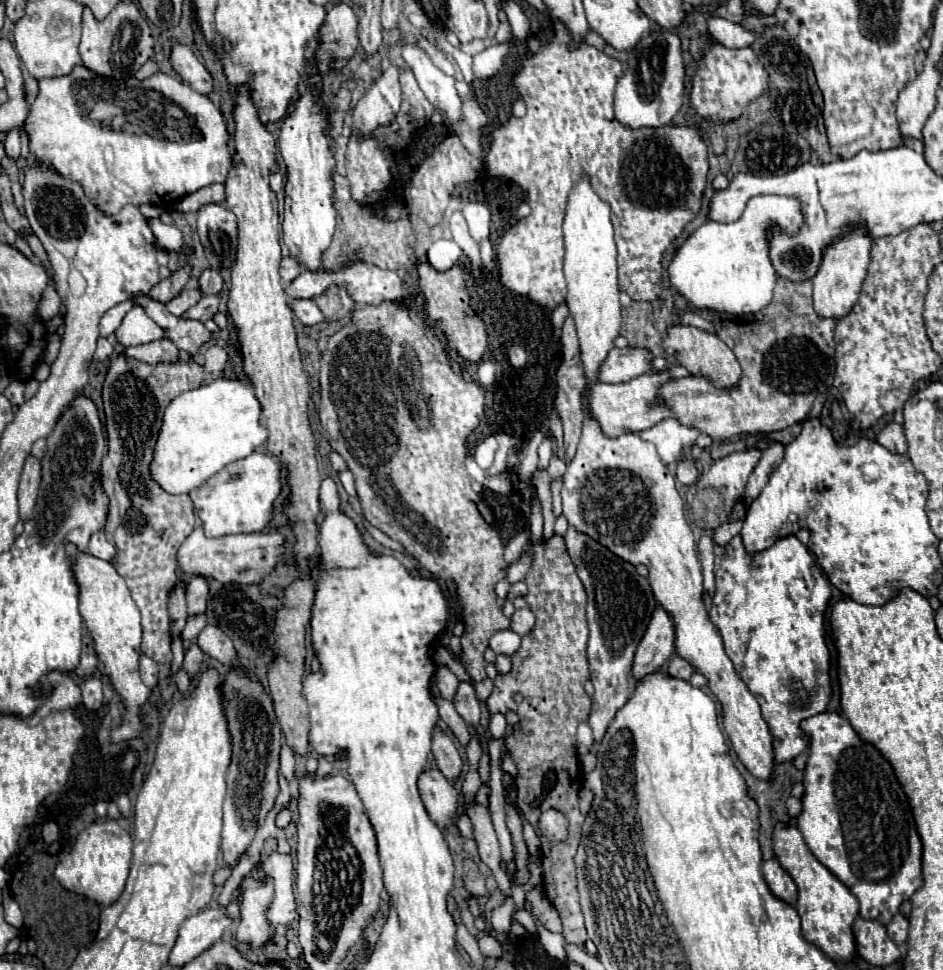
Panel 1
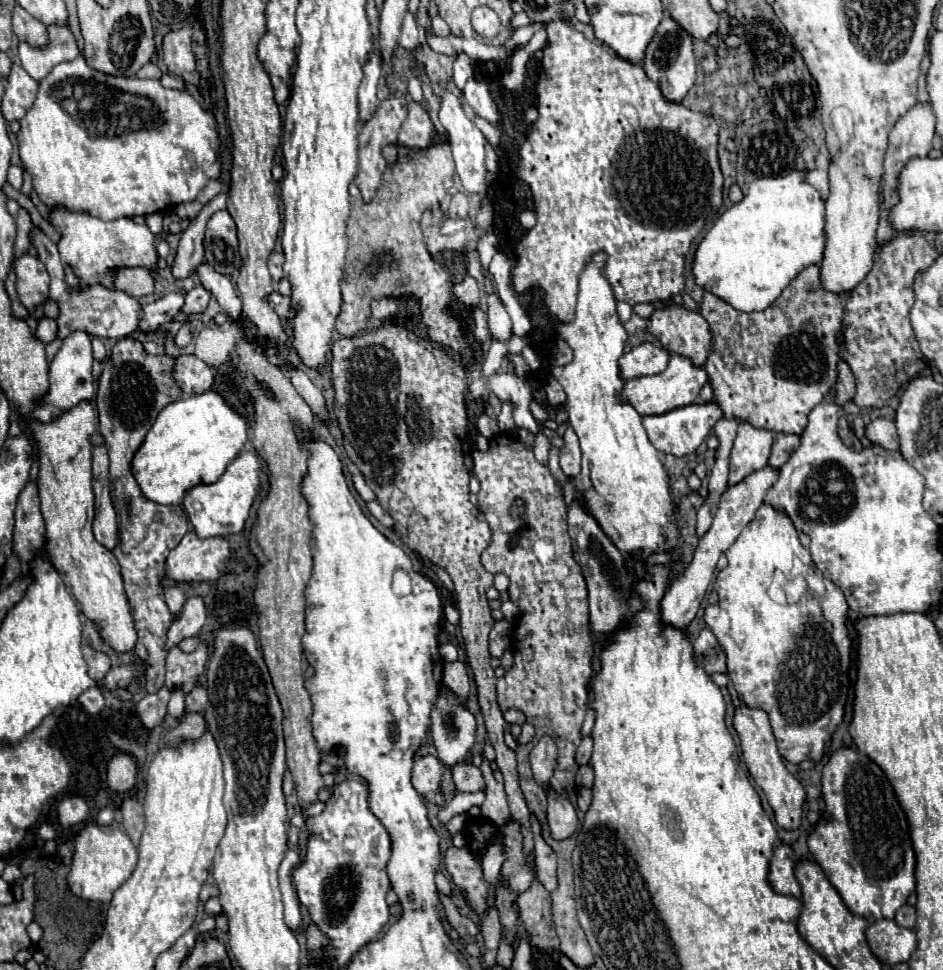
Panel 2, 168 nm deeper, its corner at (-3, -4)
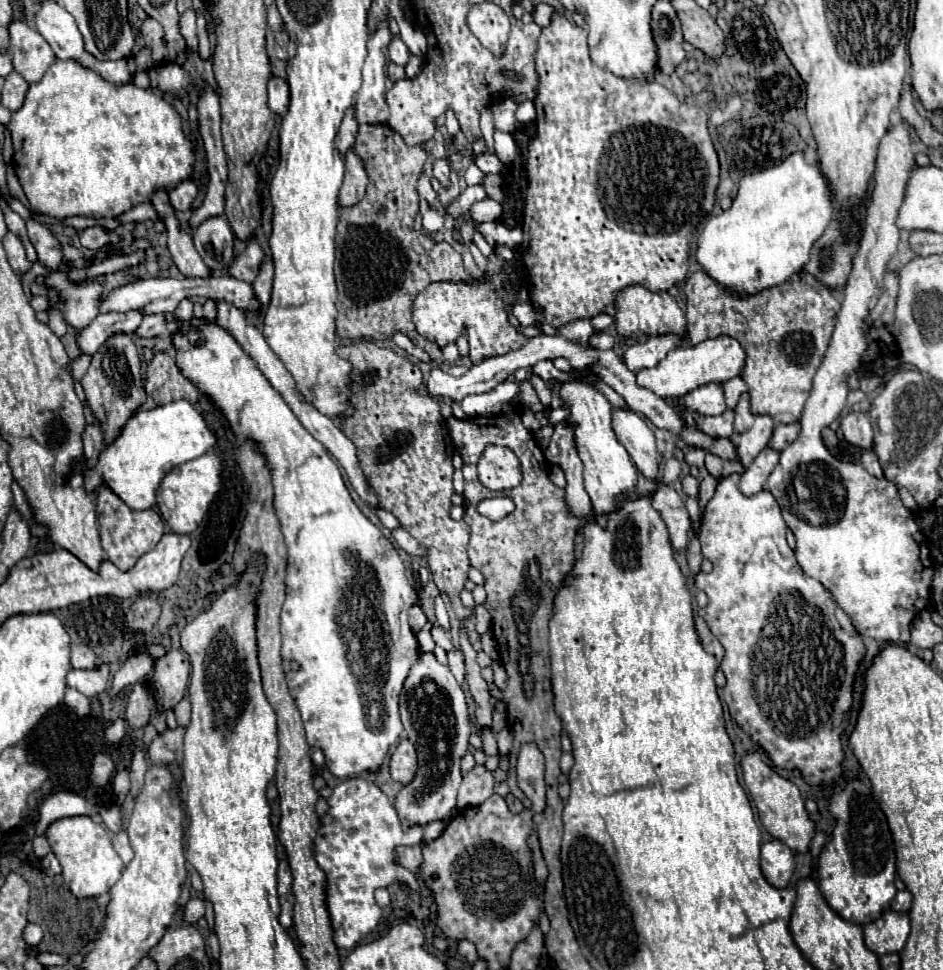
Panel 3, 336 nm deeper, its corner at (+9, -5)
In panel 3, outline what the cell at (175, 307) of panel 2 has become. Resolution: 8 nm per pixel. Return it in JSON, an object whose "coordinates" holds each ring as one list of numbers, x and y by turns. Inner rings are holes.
{"coordinates":[[138,311,130,313,100,313,94,317,90,325,86,325,82,331,76,333,76,345,82,353,94,355,96,349,108,339,108,335,114,335,116,331,128,331,134,333,136,327,140,325,142,315]]}

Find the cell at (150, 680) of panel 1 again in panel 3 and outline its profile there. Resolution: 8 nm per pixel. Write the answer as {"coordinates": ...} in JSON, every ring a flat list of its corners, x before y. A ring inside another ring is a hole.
{"coordinates":[[102,665,100,671,80,671,70,669,66,675,66,685,78,689,86,697,96,697,108,689,110,683,110,671,108,665]]}

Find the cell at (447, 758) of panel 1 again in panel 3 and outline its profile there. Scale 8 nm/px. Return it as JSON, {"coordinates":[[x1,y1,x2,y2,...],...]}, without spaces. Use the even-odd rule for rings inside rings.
{"coordinates":[[476,765,468,775,464,775,464,781,458,791,458,809,476,807,484,803,494,793,494,773,488,771,484,765]]}

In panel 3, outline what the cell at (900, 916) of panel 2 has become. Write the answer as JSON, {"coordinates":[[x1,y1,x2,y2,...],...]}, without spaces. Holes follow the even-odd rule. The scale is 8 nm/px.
{"coordinates":[[902,889,896,893,896,897,892,901,892,911,910,911,910,903,912,903,910,891]]}

